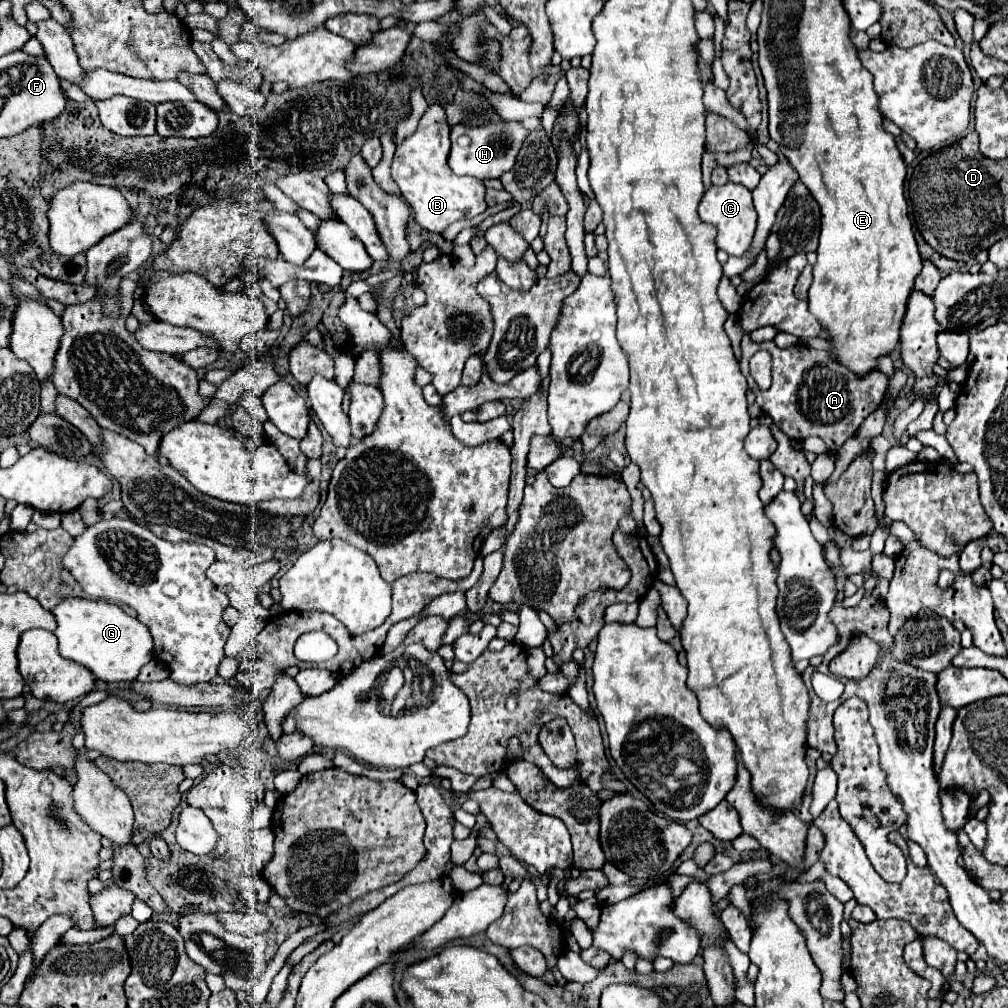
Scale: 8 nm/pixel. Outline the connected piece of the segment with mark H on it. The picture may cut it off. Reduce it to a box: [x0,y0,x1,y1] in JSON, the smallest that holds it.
[449,122,529,180]

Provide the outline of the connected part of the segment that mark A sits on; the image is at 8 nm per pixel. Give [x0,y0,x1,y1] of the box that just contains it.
[741,334,889,454]

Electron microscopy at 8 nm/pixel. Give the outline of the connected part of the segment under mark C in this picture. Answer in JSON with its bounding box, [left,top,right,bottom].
[699,182,757,258]

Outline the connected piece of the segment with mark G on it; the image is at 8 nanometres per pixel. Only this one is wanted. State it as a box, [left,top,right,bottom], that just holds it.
[53,598,153,682]

